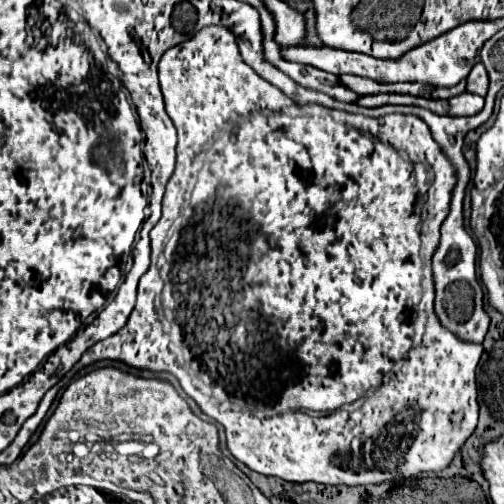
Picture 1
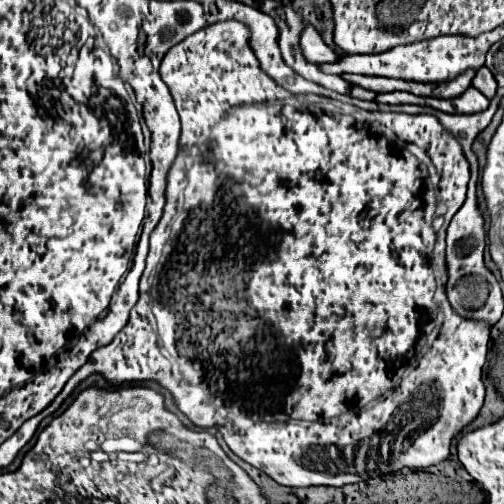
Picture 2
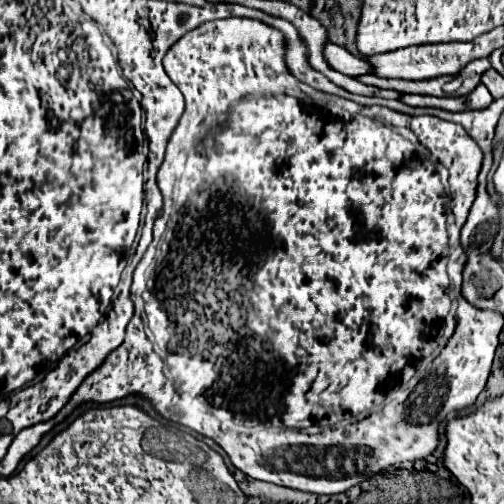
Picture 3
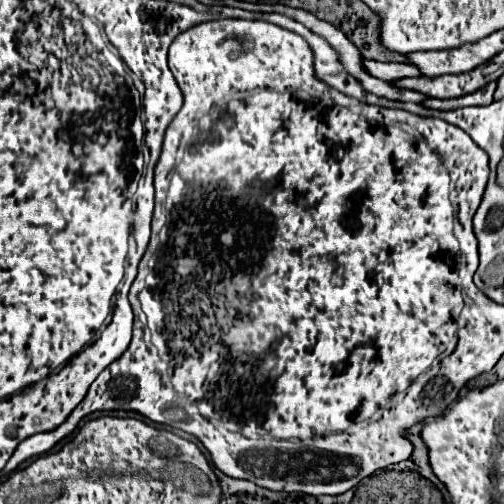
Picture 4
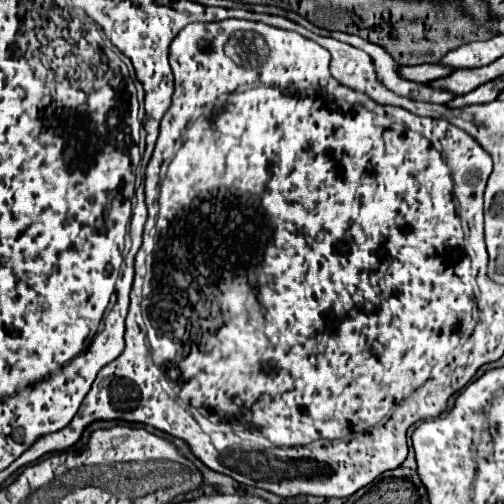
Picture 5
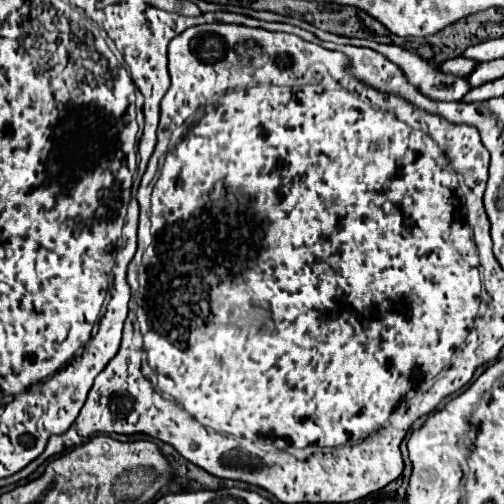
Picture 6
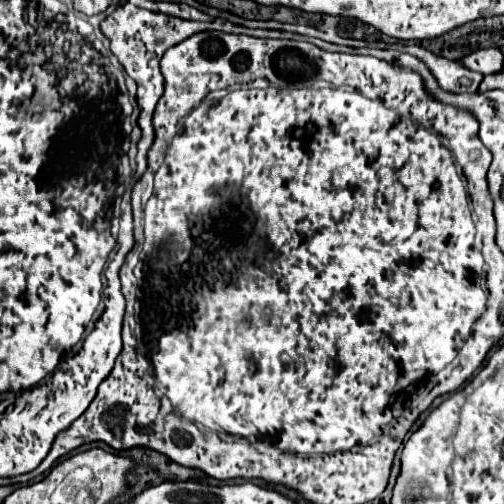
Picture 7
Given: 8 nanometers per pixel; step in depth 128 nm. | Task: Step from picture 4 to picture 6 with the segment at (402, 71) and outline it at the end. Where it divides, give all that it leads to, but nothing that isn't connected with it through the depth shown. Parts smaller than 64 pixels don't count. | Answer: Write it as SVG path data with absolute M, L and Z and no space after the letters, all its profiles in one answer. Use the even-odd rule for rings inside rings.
M452 58L452 60L446 60L444 64L440 64L440 72L450 72L454 76L468 76L472 70L474 70L476 62L474 60L468 60L468 58Z

